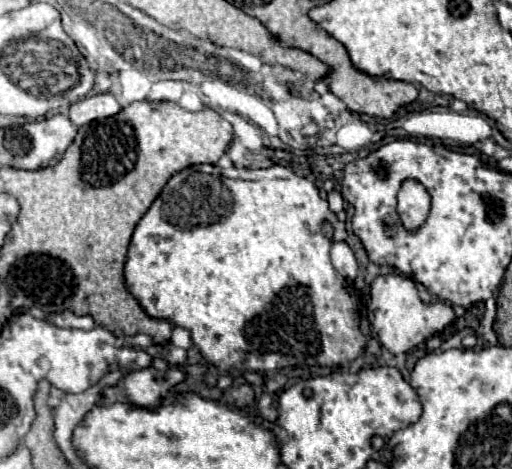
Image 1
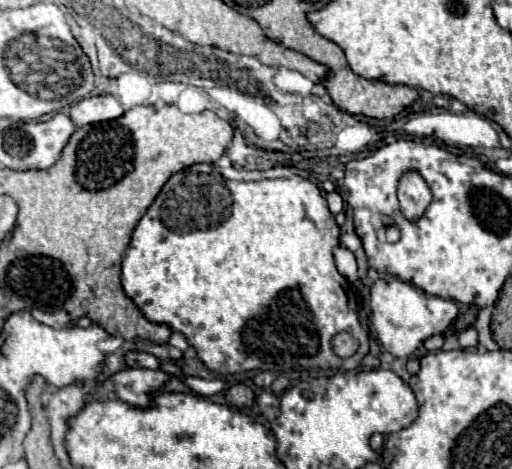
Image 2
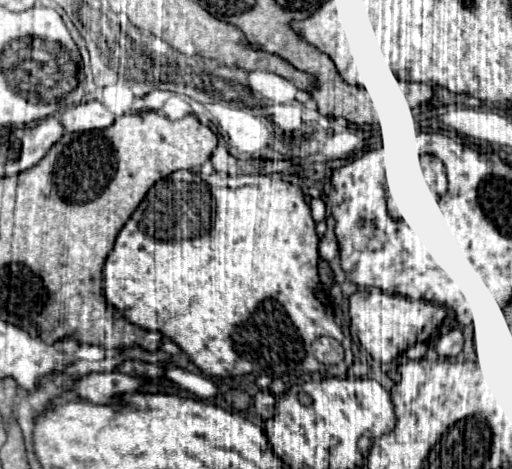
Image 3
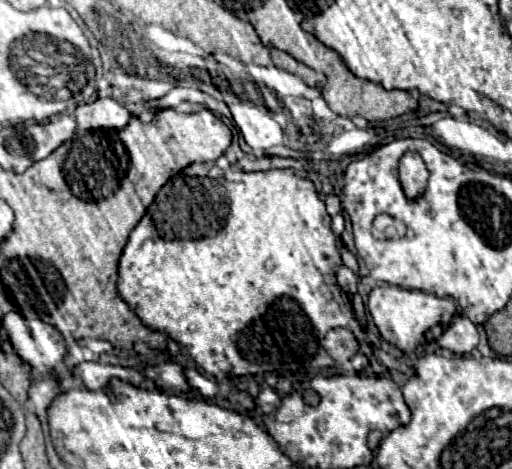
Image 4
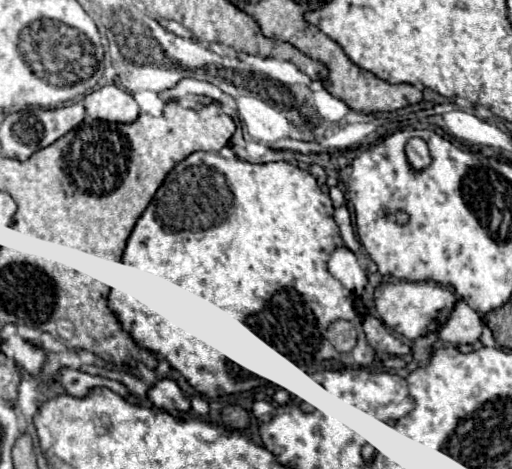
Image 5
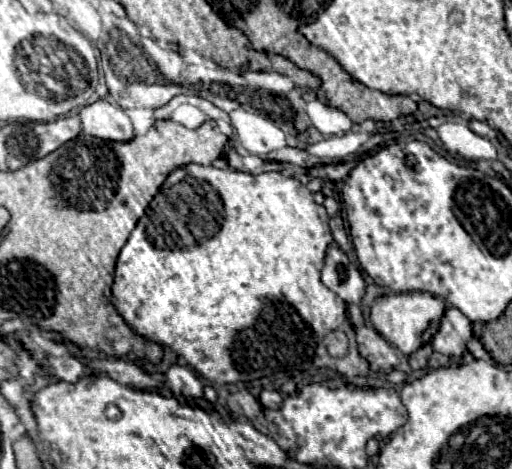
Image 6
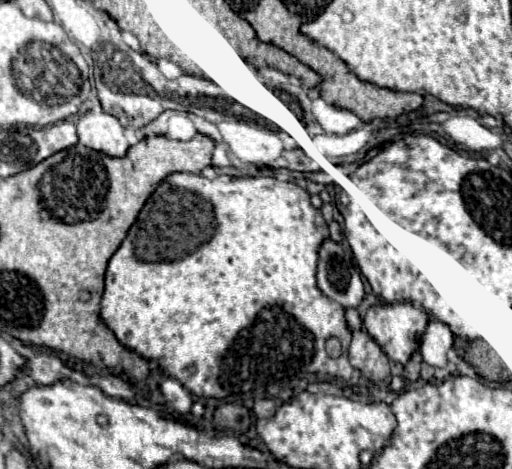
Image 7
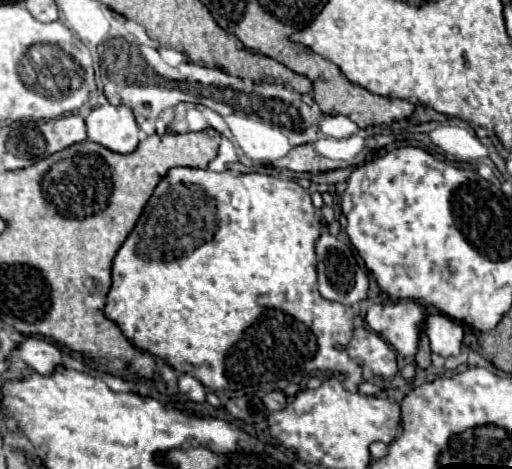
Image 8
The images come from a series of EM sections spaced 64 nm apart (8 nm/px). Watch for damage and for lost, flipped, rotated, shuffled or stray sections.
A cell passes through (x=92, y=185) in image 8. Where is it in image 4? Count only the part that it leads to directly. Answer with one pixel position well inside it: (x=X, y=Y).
(x=73, y=212)

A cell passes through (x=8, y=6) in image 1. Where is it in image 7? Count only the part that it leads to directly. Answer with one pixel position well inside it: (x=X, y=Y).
(x=30, y=0)

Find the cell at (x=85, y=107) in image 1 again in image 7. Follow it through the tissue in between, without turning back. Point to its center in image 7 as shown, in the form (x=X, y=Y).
(x=103, y=132)

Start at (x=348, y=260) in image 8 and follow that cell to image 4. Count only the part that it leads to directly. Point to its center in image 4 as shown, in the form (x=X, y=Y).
(x=345, y=279)

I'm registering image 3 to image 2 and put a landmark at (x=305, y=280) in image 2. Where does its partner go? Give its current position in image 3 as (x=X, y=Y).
(x=284, y=288)

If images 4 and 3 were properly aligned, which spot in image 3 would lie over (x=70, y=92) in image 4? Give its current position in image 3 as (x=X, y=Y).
(x=61, y=96)

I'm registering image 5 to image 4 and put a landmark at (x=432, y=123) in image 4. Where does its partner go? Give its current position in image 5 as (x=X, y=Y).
(x=437, y=113)

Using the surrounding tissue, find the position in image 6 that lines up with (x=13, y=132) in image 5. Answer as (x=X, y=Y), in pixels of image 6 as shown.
(x=6, y=145)

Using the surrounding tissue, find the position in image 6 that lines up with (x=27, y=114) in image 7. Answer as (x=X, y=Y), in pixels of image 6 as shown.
(x=33, y=109)

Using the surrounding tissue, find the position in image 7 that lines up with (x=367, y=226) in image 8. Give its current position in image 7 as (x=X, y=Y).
(x=364, y=229)

